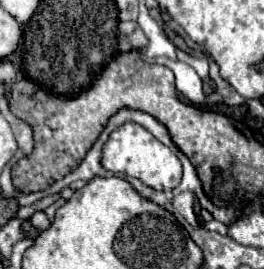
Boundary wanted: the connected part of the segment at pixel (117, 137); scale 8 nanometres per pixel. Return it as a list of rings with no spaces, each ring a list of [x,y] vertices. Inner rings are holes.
[[[124,122],[108,136],[102,148],[102,166],[114,174],[126,174],[138,178],[146,186],[160,192],[172,192],[176,186],[180,186],[182,178],[182,164],[178,156],[136,122]]]

